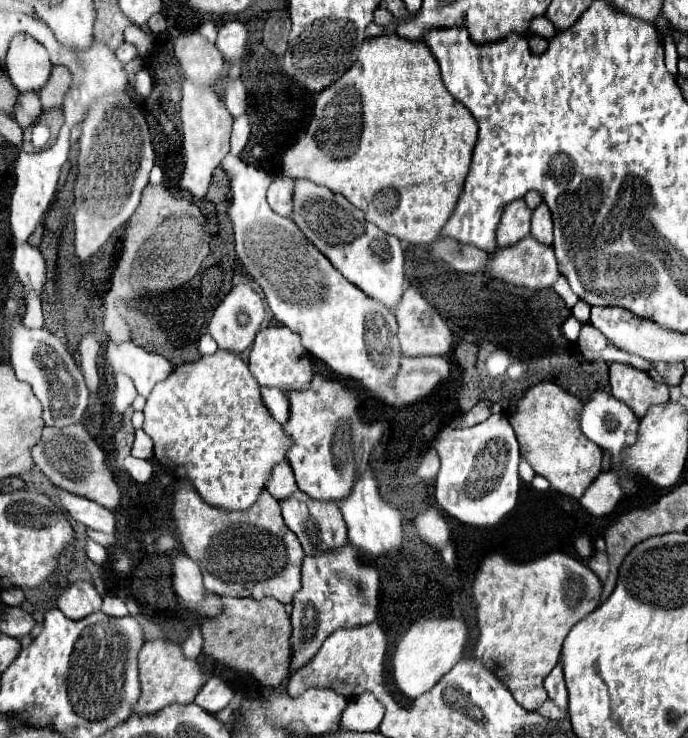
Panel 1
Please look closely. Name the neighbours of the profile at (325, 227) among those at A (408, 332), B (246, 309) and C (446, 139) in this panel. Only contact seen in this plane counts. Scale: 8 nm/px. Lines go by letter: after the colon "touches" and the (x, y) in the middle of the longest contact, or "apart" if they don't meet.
A: touches (400, 300)
B: apart
C: touches (354, 207)

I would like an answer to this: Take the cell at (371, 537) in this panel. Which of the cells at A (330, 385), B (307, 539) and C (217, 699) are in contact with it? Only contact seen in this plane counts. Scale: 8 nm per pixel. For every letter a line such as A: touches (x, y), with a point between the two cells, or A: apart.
A: touches (353, 483)
B: touches (344, 520)
C: apart

